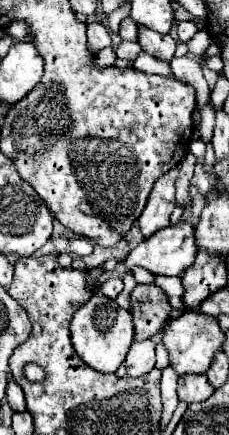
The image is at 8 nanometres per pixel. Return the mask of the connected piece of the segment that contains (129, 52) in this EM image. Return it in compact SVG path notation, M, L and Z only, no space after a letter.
M122 41L120 43L120 47L118 47L118 51L116 51L116 55L120 57L120 59L128 59L128 61L134 61L136 59L136 55L142 51L142 47L138 45L138 43L130 43L130 41Z

